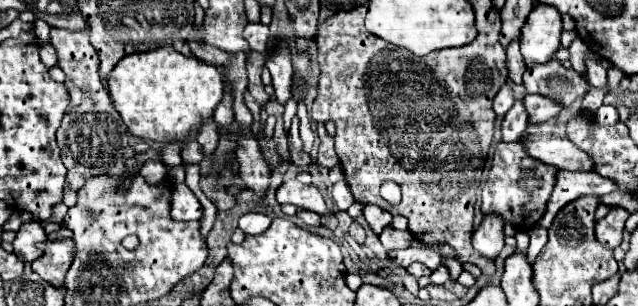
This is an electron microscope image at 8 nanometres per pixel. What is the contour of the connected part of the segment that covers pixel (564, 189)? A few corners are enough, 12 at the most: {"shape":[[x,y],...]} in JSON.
{"shape":[[558,171],[558,183],[540,225],[548,229],[564,205],[578,197],[616,191],[594,171]]}

